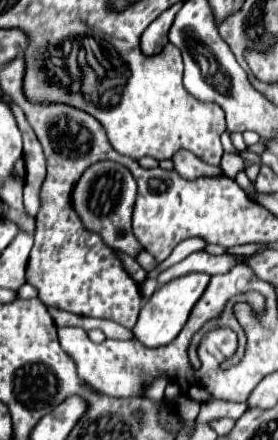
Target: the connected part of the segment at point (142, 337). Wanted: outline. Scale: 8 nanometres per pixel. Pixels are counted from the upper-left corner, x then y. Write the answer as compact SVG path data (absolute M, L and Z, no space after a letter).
M195 272L195 274L179 276L179 278L163 284L159 290L155 290L159 286L157 280L155 278L147 278L145 284L143 284L143 298L149 298L149 300L145 300L145 304L143 304L141 312L139 312L139 320L137 320L135 328L133 328L135 338L139 342L143 342L145 346L149 346L149 348L157 348L157 346L169 344L181 332L181 328L185 326L191 308L203 296L205 288L209 286L209 280L211 280L209 274Z

